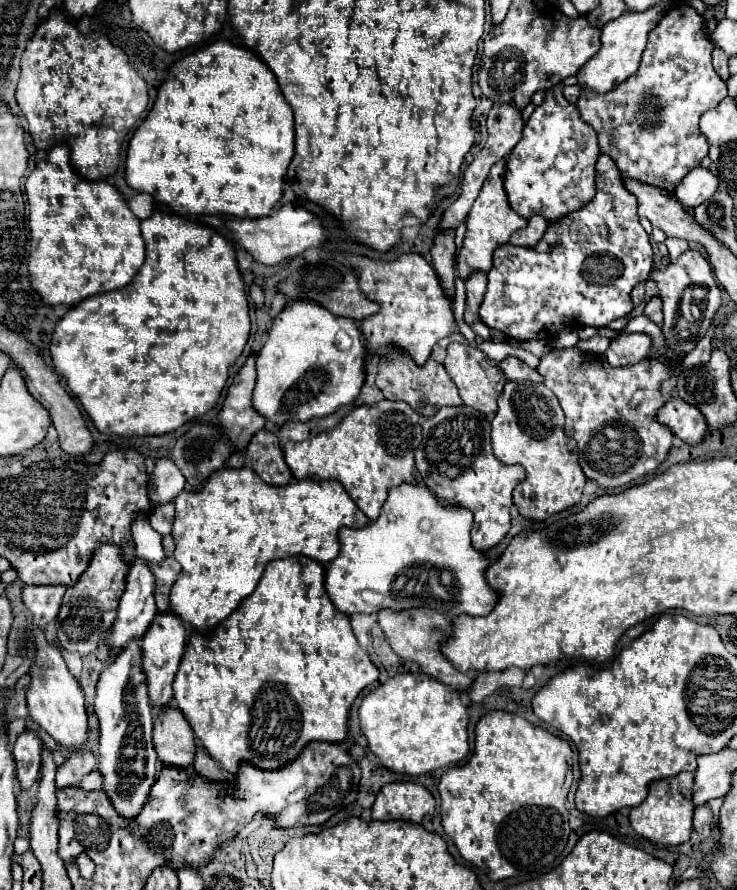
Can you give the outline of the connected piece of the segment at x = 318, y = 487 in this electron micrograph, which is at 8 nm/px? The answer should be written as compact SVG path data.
M220 469L212 473L200 491L182 491L176 499L176 517L172 537L176 543L174 557L182 565L182 571L170 591L170 607L178 611L178 617L190 623L192 629L208 631L222 619L226 619L238 603L248 597L268 561L284 559L292 555L306 555L320 563L330 563L340 551L338 531L340 527L368 525L368 517L348 497L340 481L292 481L284 487L272 487L264 483L252 469Z

